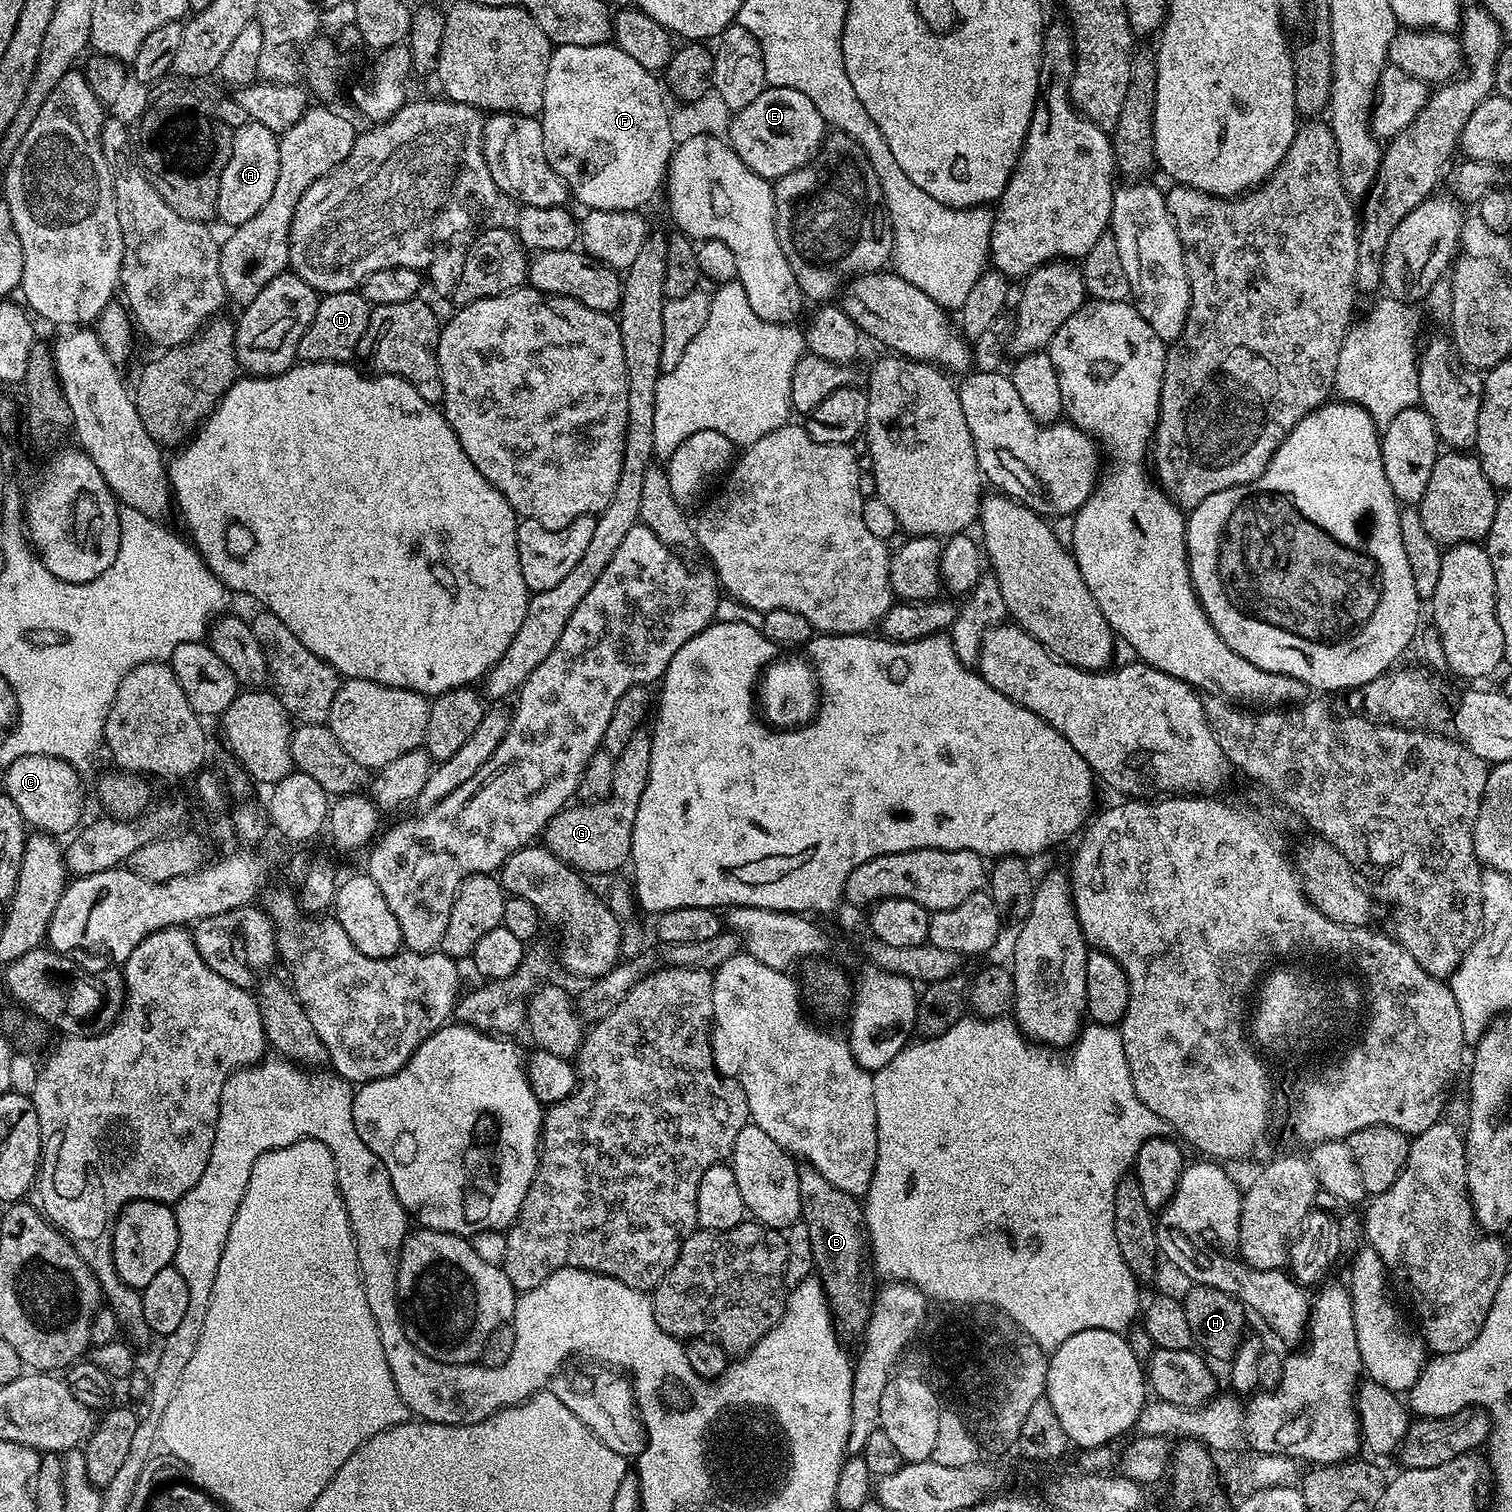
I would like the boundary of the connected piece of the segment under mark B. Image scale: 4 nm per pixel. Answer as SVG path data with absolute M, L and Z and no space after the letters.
M804 1166L798 1172L800 1220L810 1230L810 1246L814 1250L814 1268L818 1273L834 1323L841 1333L863 1333L872 1313L874 1287L864 1273L866 1268L866 1229L862 1204L857 1197L838 1190L818 1170Z

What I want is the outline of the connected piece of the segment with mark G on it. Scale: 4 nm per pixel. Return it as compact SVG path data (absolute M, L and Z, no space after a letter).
M641 730L634 734L634 738L630 738L630 742L626 742L626 750L622 750L620 756L615 757L616 765L614 766L614 786L612 787L612 793L608 795L605 800L593 800L591 802L577 803L577 808L573 806L565 807L563 812L560 812L545 826L542 833L543 847L550 849L558 859L564 864L569 864L571 868L575 868L577 872L581 874L589 874L588 872L616 872L620 867L629 863L632 855L632 831L634 830L634 818L638 814L638 802L642 802L642 790L646 790L646 782L650 778L650 754L652 753L652 738L647 731Z

